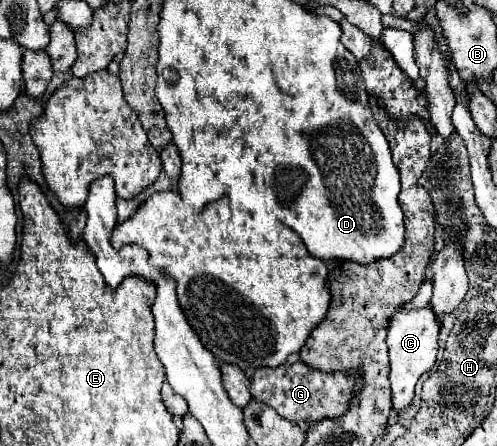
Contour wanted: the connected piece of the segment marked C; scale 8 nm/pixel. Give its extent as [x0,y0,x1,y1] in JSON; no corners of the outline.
[388,306,438,412]

